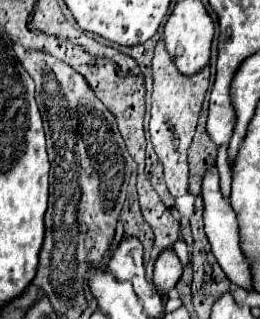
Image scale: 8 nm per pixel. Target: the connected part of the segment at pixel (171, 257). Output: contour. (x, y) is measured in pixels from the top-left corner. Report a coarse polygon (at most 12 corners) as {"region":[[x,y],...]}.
{"region":[[173,250],[161,252],[153,284],[161,296],[177,286],[181,268]]}

